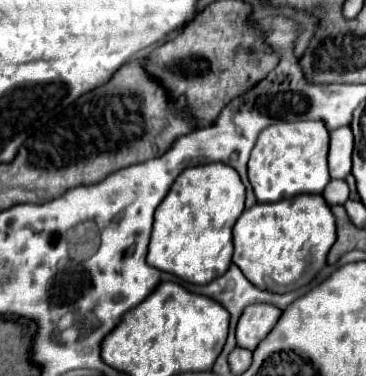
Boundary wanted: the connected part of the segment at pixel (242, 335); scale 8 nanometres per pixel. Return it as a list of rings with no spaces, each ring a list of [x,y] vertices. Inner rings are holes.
[[[252,304],[246,308],[236,328],[238,346],[254,350],[270,334],[270,328],[280,320],[280,314],[282,310],[274,308],[274,304]]]

